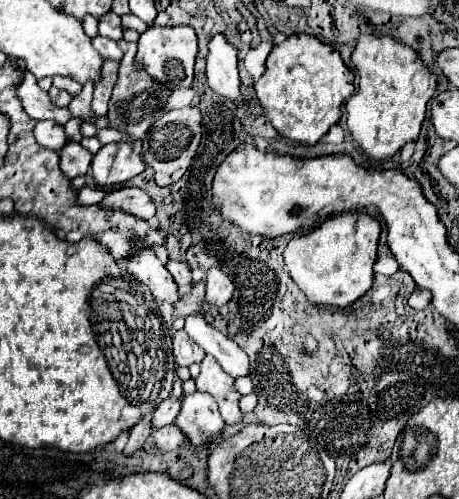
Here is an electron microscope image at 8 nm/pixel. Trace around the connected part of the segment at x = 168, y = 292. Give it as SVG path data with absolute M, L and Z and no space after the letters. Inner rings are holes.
M153 249L139 251L135 257L123 261L125 269L133 273L141 283L145 283L151 289L151 295L157 303L171 303L175 305L179 301L177 283L173 283L173 277L165 269L165 265L157 259Z

